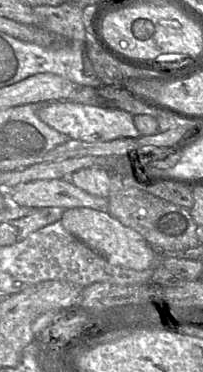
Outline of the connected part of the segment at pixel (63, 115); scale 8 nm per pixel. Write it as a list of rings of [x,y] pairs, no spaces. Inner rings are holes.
[[[54,101],[41,104],[38,116],[44,123],[73,140],[107,142],[141,136],[140,131],[134,124],[134,116],[121,109],[108,109],[107,107],[86,105],[72,101]]]

